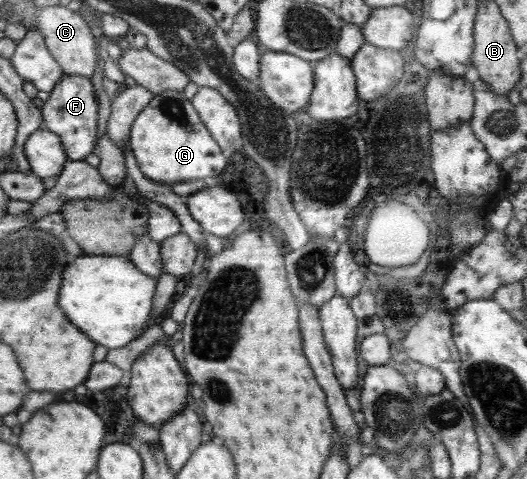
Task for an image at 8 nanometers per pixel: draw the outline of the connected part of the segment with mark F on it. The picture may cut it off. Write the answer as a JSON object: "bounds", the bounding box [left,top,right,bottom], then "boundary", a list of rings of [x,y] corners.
{"bounds":[41,74,99,159],"boundary":[[[64,74],[44,102],[41,112],[43,128],[59,136],[68,159],[85,159],[93,152],[97,139],[99,100],[89,77]]]}

